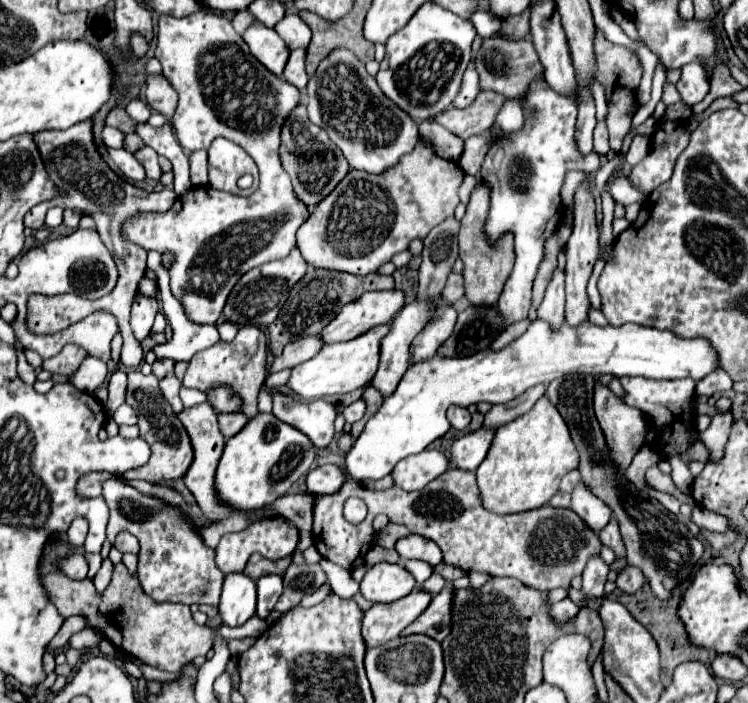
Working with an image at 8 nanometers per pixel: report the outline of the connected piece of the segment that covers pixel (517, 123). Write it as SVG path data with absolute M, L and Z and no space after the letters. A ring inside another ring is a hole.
M506 100L496 122L506 130L506 132L518 132L524 126L524 118L522 118L522 110L518 106L516 100Z

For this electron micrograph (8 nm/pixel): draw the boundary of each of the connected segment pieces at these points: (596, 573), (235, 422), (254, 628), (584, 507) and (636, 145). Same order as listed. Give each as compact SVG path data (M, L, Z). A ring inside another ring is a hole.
M600 556L590 558L586 564L586 570L582 574L582 592L592 598L604 596L604 584L606 584L608 572L610 572L610 568L602 562Z
M218 414L218 424L220 424L220 432L226 438L232 438L238 430L242 430L248 422L248 416L244 414Z
M252 616L246 624L242 624L242 626L238 626L238 628L224 628L224 626L220 626L220 634L222 634L222 638L228 642L228 640L232 640L232 638L246 638L246 636L258 638L266 628L268 628L266 620L262 620L260 616Z
M582 480L572 492L572 508L578 516L582 516L582 520L586 520L586 524L590 524L590 528L594 528L594 532L600 532L612 516L610 508L594 492L590 492Z
M636 136L626 152L626 160L630 166L636 166L648 152L648 136Z

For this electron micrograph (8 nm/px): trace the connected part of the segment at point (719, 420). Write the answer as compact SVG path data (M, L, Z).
M718 414L712 418L710 426L700 432L700 440L710 452L708 462L718 462L724 456L724 446L730 436L730 424L732 424L732 414Z

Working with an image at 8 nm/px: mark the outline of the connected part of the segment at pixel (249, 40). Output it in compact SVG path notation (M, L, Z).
M254 20L254 24L250 24L246 28L246 32L242 34L242 38L248 44L250 52L266 68L270 68L270 72L282 76L290 50L286 48L286 42L276 34L276 30L272 30L268 26L264 26L262 22Z

